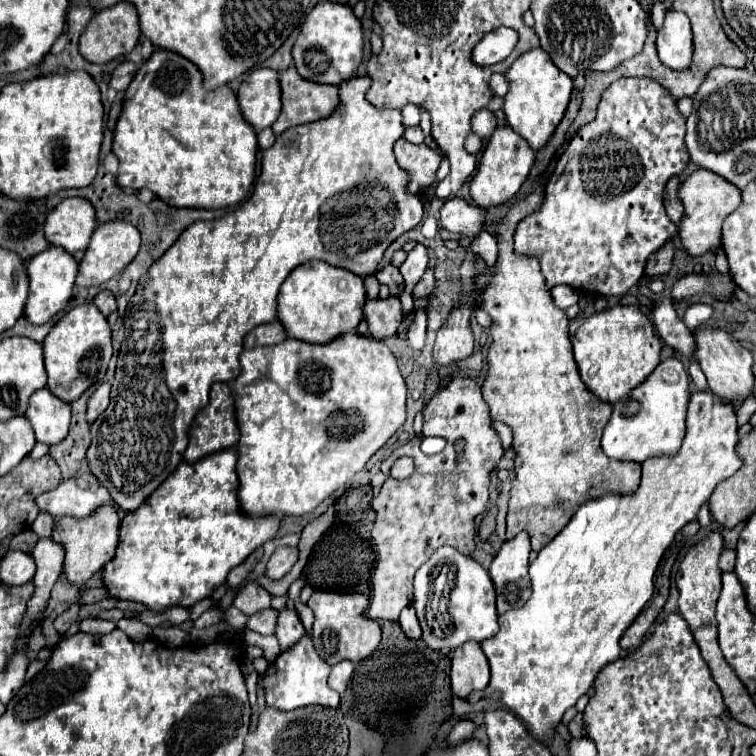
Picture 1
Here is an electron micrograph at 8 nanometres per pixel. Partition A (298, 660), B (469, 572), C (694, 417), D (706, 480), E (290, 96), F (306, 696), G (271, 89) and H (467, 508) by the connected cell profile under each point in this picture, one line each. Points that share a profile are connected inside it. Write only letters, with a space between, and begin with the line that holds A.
A F
B
C D
E
G
H

